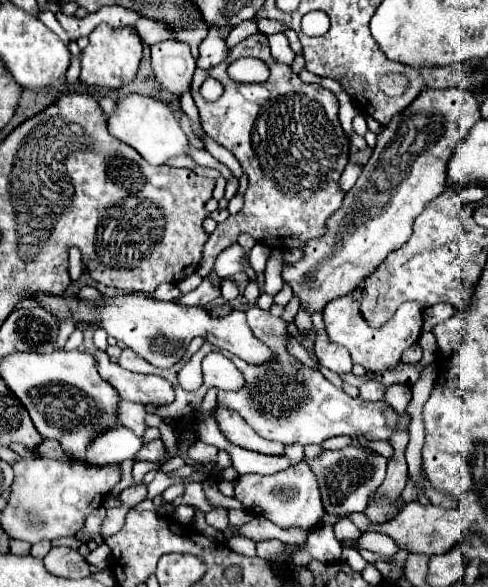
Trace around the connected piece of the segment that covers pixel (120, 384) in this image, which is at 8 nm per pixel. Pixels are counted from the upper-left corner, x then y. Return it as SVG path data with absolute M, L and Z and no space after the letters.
M95 351L95 361L101 379L105 379L109 385L115 387L121 399L135 401L135 403L145 403L153 407L169 405L173 403L173 387L167 379L159 375L139 375L131 373L107 357L105 351Z

